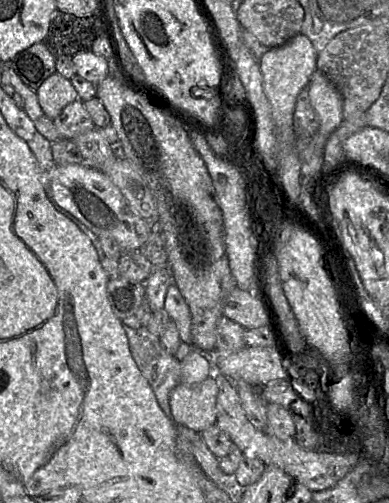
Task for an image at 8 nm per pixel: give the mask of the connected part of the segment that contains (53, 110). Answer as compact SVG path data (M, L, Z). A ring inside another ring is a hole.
M59 73L50 75L38 88L37 97L45 115L54 120L69 103L79 96L71 81Z

